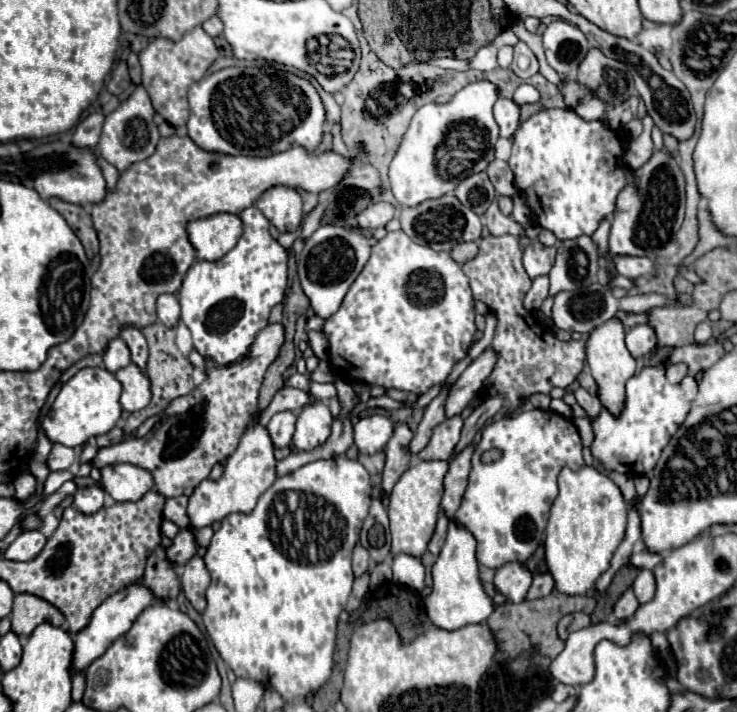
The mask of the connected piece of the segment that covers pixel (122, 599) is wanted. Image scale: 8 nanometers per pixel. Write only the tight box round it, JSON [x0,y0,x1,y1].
[71,584,155,672]

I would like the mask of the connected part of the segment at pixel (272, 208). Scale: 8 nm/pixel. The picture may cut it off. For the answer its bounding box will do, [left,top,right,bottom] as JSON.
[255,186,303,232]

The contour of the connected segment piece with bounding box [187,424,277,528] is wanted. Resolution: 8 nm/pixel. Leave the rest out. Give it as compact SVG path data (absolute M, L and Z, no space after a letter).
M253 424L243 434L235 454L227 460L221 478L203 480L189 496L187 516L189 516L191 524L195 528L203 528L203 526L211 526L213 522L223 520L225 516L229 516L233 512L241 512L241 514L253 512L257 498L263 494L263 490L267 490L275 482L275 462L277 460L273 456L273 450L275 448L271 446L271 438L267 438L265 426Z

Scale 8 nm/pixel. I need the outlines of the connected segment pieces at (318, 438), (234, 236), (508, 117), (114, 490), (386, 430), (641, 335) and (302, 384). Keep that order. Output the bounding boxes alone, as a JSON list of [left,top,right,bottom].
[[293,400,333,450],[187,214,243,262],[493,98,519,138],[101,464,153,502],[353,414,395,454],[625,324,657,358],[285,374,309,390]]

